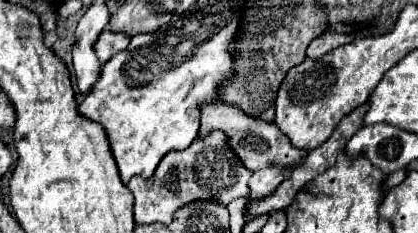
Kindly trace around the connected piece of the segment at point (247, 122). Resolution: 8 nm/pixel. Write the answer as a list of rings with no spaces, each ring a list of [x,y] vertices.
[[[221,99],[213,103],[203,103],[199,109],[201,109],[201,129],[197,139],[205,139],[211,131],[223,131],[227,137],[227,145],[249,171],[269,167],[271,163],[295,163],[295,159],[299,159],[299,155],[295,155],[295,147],[287,143],[287,137],[279,131],[279,127],[275,127],[273,121],[255,119],[247,115],[241,107]]]

